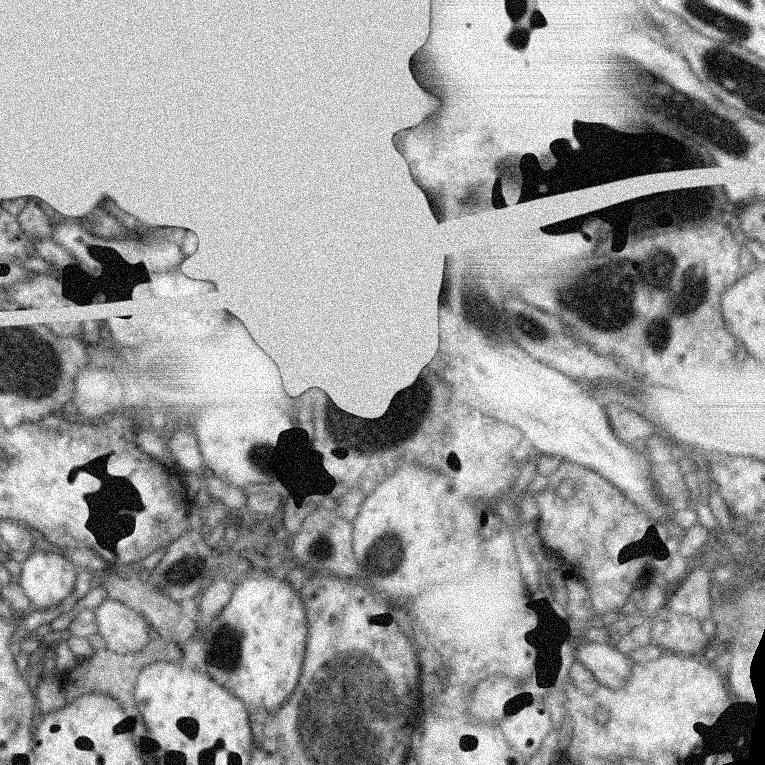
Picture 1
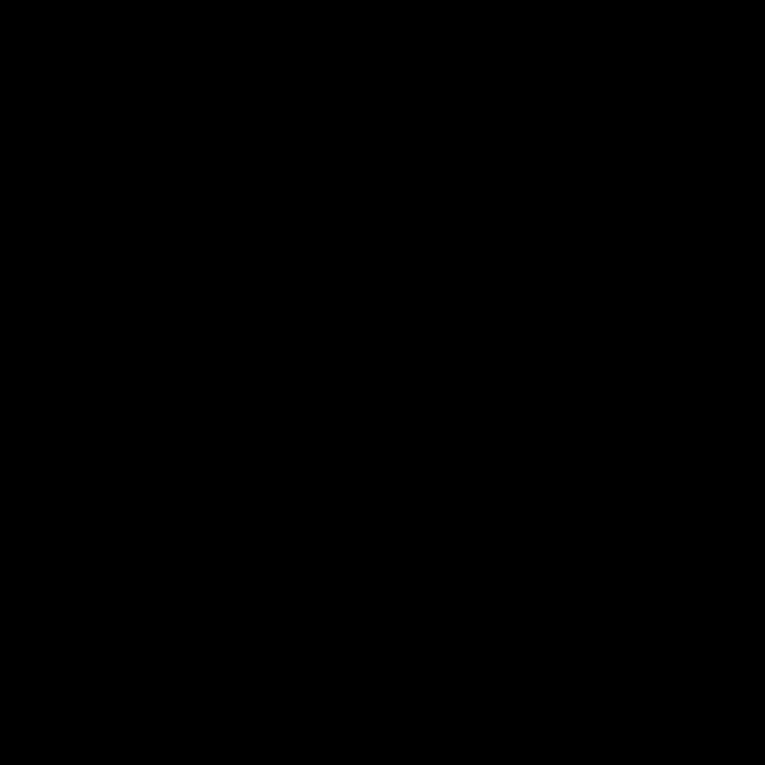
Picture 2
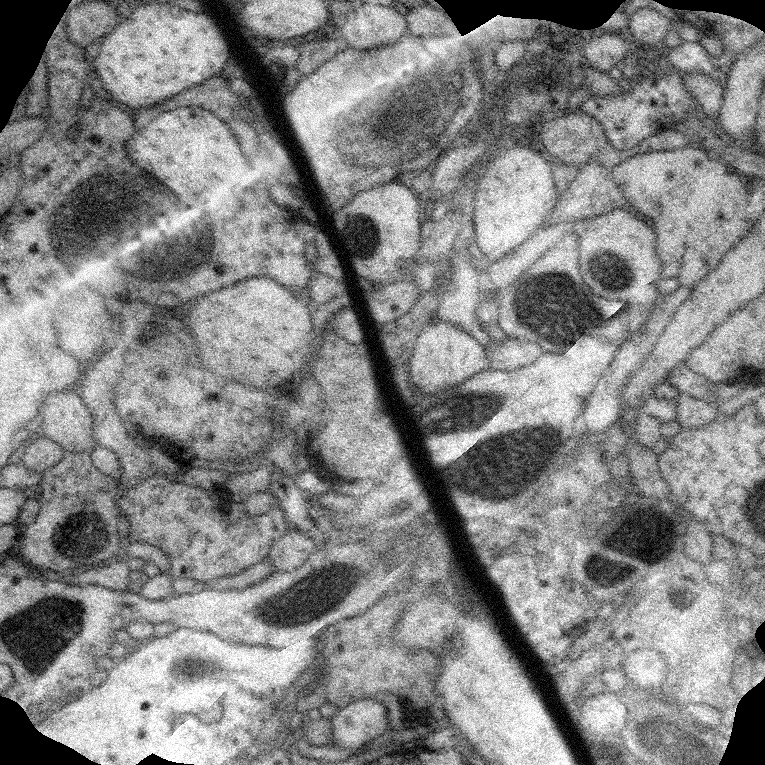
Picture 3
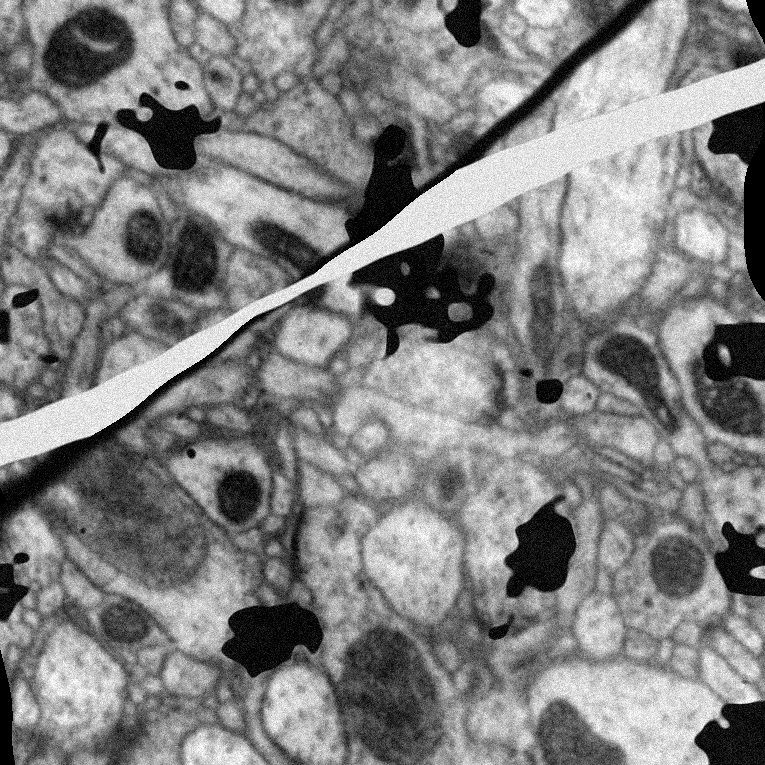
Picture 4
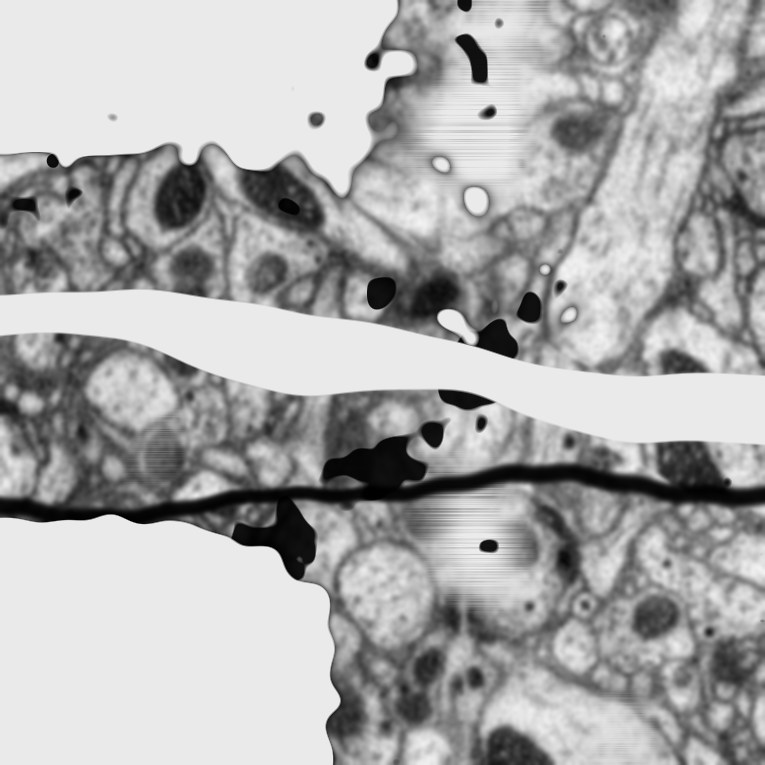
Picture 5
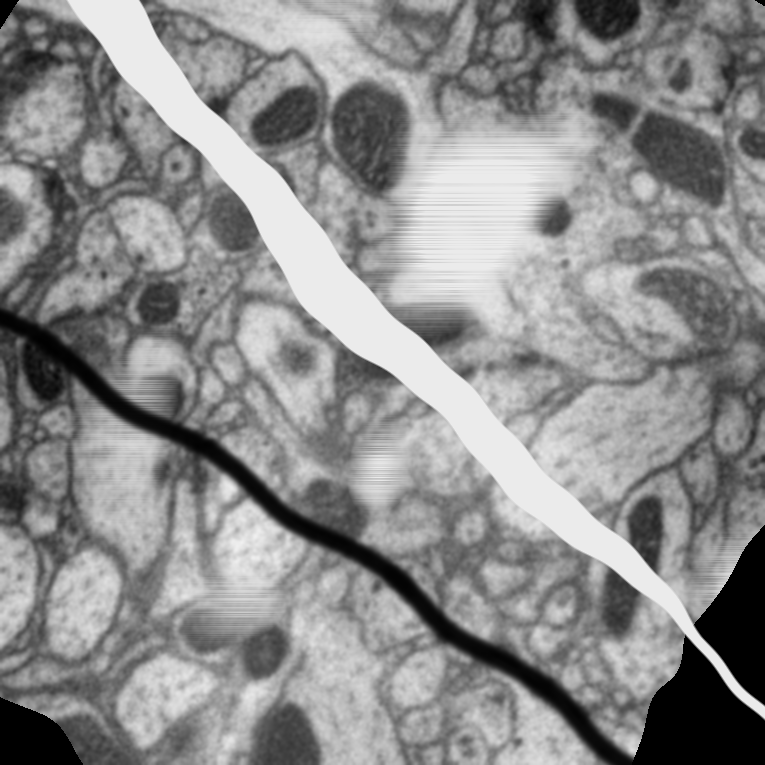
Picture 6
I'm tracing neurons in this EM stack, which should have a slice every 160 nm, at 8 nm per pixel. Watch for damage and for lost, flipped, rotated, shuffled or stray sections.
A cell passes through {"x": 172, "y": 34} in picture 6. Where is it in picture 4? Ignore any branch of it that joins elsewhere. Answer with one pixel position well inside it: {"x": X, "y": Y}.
{"x": 61, "y": 319}

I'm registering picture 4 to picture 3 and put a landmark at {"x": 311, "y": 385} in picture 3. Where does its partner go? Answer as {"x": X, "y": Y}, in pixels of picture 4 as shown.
{"x": 437, "y": 464}

